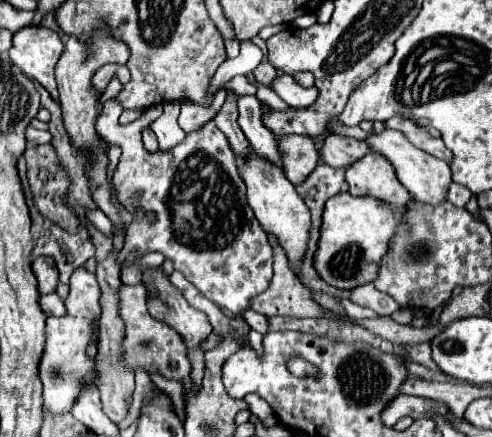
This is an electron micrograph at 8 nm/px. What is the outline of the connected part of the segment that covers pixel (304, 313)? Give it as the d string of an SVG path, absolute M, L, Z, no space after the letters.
M269 235L269 243L275 253L273 265L273 279L265 293L253 297L249 301L251 309L261 315L291 315L291 317L333 317L331 313L323 311L313 299L311 293L303 287L299 277L289 269L287 257L277 245L277 239Z

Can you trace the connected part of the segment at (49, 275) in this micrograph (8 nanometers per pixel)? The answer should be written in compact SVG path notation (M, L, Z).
M37 257L33 261L33 273L39 281L39 293L41 295L47 295L47 293L53 293L57 283L59 283L59 271L55 267L55 261L53 257Z

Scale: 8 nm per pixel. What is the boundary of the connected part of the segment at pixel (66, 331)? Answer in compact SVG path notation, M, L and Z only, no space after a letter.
M79 267L71 275L71 293L65 299L67 315L65 317L49 317L47 319L47 343L45 353L41 359L39 375L43 381L43 401L45 409L51 413L67 413L73 407L73 401L77 399L81 385L95 377L95 361L87 357L85 349L91 341L91 321L101 317L101 289L97 285L97 279L93 273L89 273L85 267Z

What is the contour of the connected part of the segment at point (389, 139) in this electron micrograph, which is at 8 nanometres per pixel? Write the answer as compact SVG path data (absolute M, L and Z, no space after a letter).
M383 129L383 133L369 137L367 143L371 145L375 153L385 155L393 163L399 181L407 187L407 191L413 195L415 201L429 203L429 205L441 205L441 201L447 201L447 189L451 185L451 169L445 161L409 145L403 133L393 131L393 129Z

